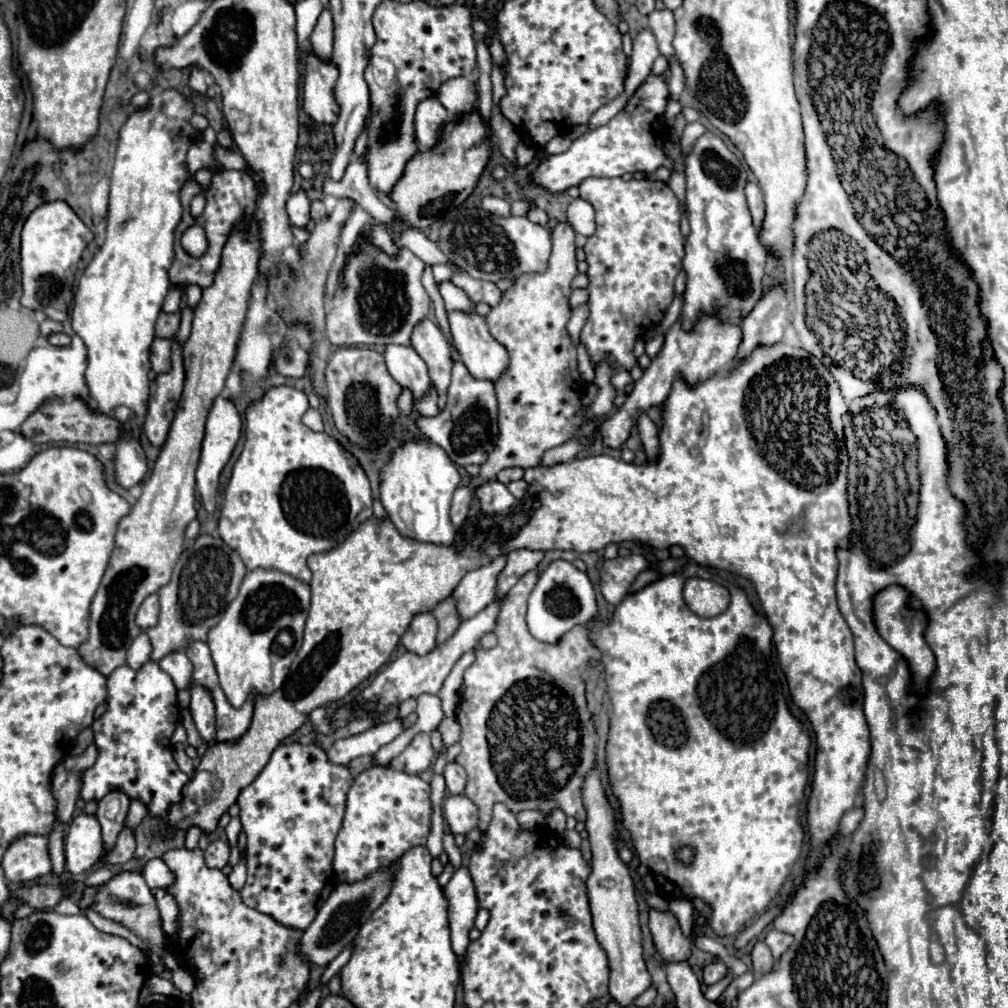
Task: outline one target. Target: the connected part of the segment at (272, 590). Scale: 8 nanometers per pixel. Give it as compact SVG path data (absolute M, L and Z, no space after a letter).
M249 571L237 597L223 619L209 631L209 649L219 675L219 685L233 707L241 707L247 695L277 691L301 647L303 627L309 613L309 585L281 571Z

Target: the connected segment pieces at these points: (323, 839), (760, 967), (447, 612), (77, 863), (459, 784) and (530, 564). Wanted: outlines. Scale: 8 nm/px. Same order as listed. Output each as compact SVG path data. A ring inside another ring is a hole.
M283 743L273 751L269 763L263 767L257 779L241 791L237 799L241 807L239 817L243 833L247 835L247 881L239 891L245 905L271 915L285 927L307 929L311 925L317 911L335 887L335 875L331 867L333 841L343 821L351 783L353 777L349 769L331 763L325 751L315 743Z
M757 941L753 945L753 951L751 951L751 961L753 961L753 971L757 975L763 975L763 973L769 973L775 965L775 959L769 951L769 947L763 943L763 941Z
M449 595L447 599L443 599L435 609L433 609L433 615L437 617L437 623L439 623L439 633L437 633L437 643L443 643L445 639L449 639L459 623L461 623L461 617L457 613L457 605L455 605L455 599L453 595Z
M79 815L69 823L65 837L65 859L71 875L89 871L103 857L103 839L97 817Z
M447 763L443 775L445 775L447 789L451 791L451 795L461 795L463 789L465 789L465 785L467 785L467 773L465 773L465 769L461 765L457 765L457 763Z
M515 549L507 555L507 565L499 575L497 581L497 597L503 597L517 581L521 575L537 567L537 563L545 557L543 551L531 551L531 549Z

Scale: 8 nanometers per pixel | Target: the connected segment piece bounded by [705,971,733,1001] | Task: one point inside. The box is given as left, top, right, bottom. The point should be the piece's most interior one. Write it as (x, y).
(714, 992)

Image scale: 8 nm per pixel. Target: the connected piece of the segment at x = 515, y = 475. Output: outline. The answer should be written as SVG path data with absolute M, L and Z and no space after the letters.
M513 467L513 469L503 469L499 475L497 475L497 481L503 483L503 485L509 485L511 481L517 481L523 477L523 469L519 467Z

